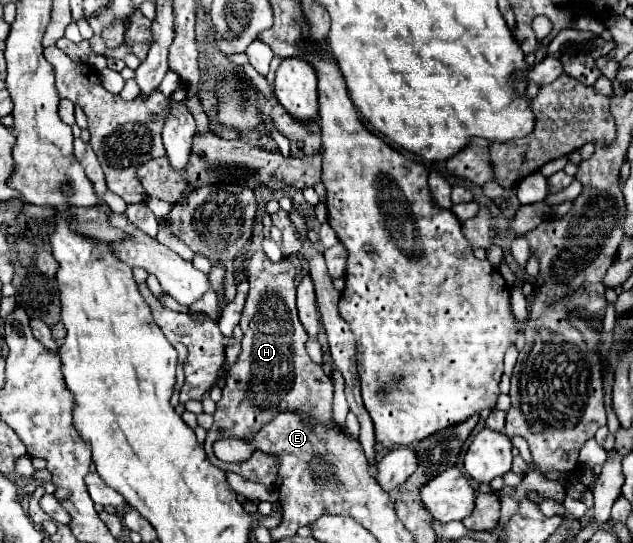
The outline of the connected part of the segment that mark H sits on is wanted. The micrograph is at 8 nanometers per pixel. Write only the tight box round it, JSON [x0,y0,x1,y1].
[205,251,333,485]

